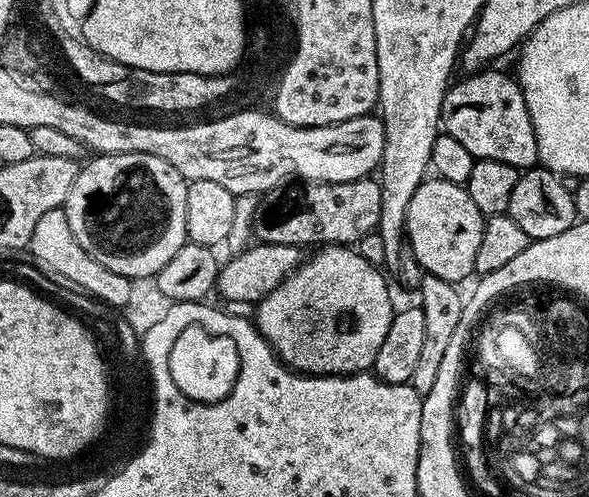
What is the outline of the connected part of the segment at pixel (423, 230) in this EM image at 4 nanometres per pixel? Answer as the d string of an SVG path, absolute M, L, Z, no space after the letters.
M439 178L425 179L418 190L414 190L414 198L410 198L410 206L406 210L404 230L410 255L427 275L461 282L475 273L474 258L482 243L485 219L478 206L474 206L465 185Z

